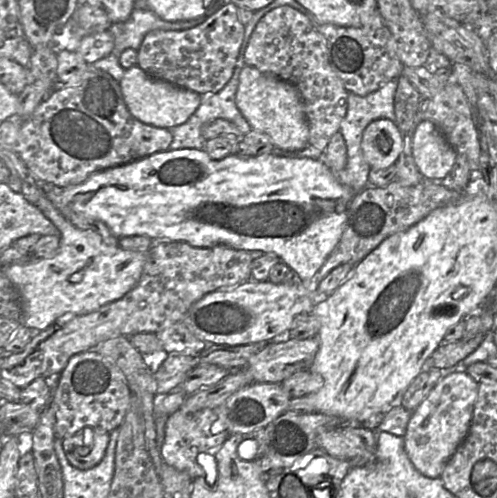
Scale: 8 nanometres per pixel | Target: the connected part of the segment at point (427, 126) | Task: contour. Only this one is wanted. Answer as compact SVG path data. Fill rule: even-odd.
M430 120L420 121L413 132L412 154L423 180L440 181L451 170L457 152Z

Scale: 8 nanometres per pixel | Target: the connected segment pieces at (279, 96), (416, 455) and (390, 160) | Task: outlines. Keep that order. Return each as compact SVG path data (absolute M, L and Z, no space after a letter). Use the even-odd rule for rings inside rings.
M245 65L239 75L235 102L252 129L268 134L274 147L296 151L309 145L309 124L304 106L292 84Z
M464 369L444 372L428 396L411 413L403 437L405 452L414 468L427 478L440 477L446 463L465 439L472 420L479 383Z
M374 120L362 133L363 157L371 169L388 168L396 164L403 141L403 133L392 120Z

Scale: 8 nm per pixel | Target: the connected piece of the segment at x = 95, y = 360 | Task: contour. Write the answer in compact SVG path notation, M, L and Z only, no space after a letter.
M91 349L72 356L56 378L55 437L65 439L85 427L112 432L119 428L132 404L132 393L123 372L111 359Z

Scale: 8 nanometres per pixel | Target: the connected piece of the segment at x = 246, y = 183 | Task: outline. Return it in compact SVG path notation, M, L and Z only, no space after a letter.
M182 148L154 153L126 164L94 172L82 183L65 187L63 189L63 200L73 211L104 222L118 238L126 236L148 236L153 241L182 241L199 248L211 248L223 245L236 250L245 250L248 252L260 250L264 253L276 254L281 262L284 262L298 274L302 284L311 292L314 292L315 276L341 239L347 222L348 205L355 194L356 192L353 192L349 187L338 181L335 174L322 159L264 154L249 157L230 155L221 160L213 160L202 149Z

